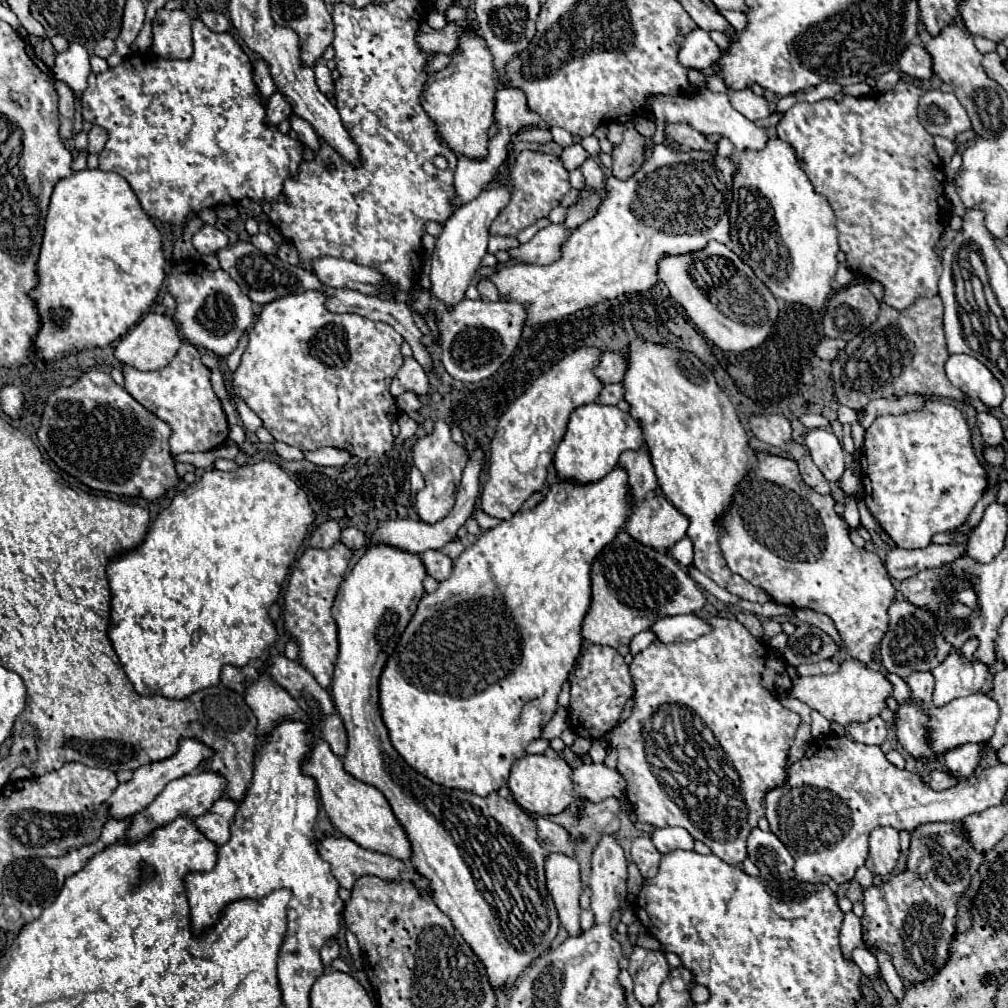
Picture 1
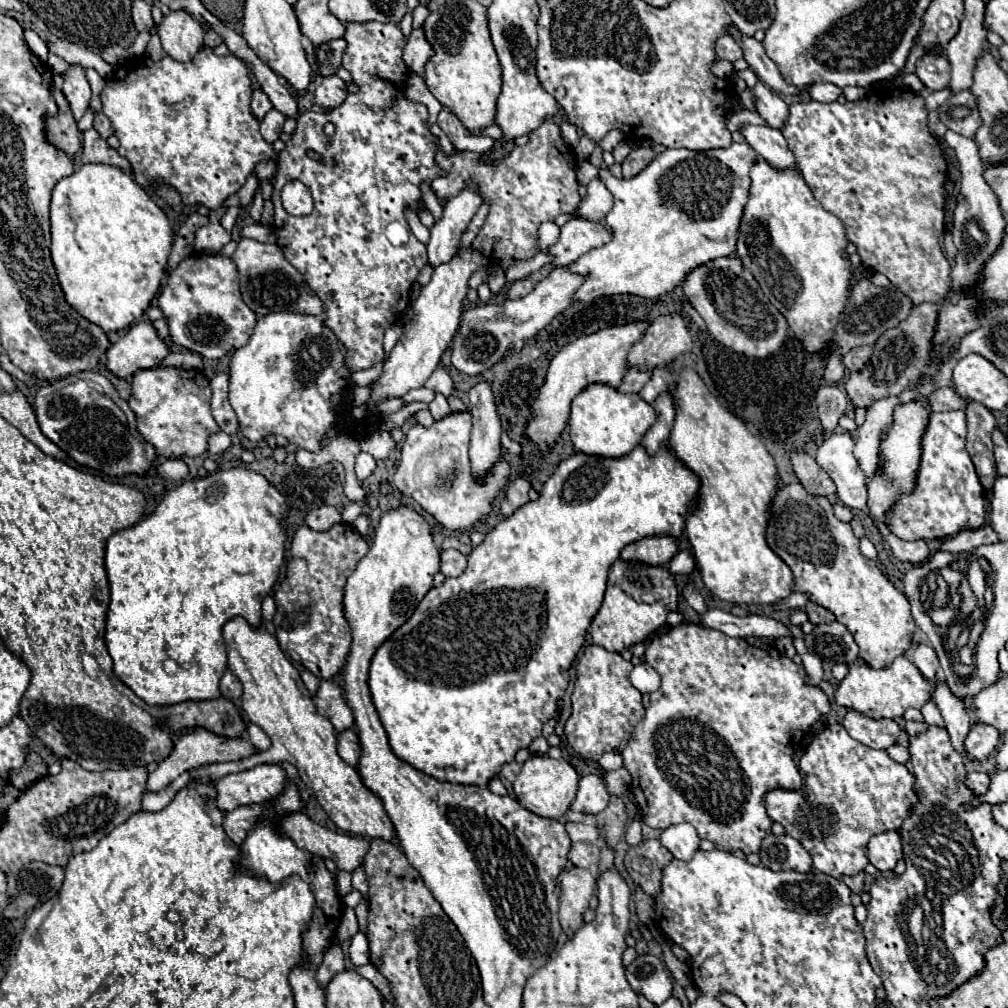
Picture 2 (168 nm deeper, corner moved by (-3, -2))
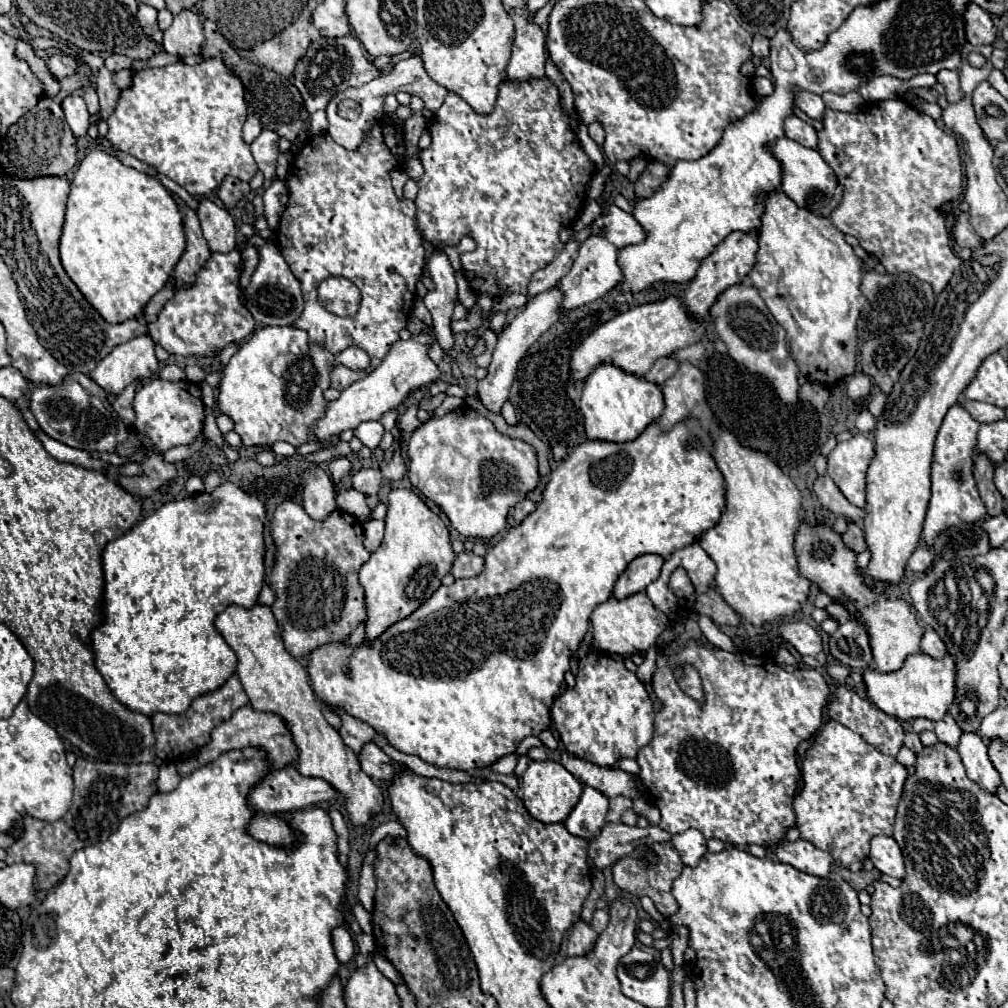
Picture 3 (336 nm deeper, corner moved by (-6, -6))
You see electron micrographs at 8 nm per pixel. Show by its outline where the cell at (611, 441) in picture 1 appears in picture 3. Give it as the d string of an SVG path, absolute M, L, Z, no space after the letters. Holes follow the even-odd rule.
M599 365L587 379L581 395L581 413L587 439L627 443L635 441L651 423L655 423L663 413L663 393L661 387L629 375L613 365Z

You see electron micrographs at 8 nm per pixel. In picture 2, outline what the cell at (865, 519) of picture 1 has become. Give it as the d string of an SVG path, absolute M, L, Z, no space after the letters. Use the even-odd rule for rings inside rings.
M878 525L882 537L888 541L894 557L902 563L912 563L912 565L920 565L924 561L928 561L930 557L930 547L926 541L902 541L898 539L894 533L890 533L884 525Z

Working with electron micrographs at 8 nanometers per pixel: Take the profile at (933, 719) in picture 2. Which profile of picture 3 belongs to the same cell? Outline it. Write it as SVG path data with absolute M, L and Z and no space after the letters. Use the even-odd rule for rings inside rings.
M947 713L943 719L939 719L937 723L935 723L935 735L939 737L939 741L943 741L943 743L947 743L949 747L957 747L957 741L959 741L959 735L961 735L961 731L959 731L959 727L957 727L957 723L955 723L955 719L951 719L951 715Z

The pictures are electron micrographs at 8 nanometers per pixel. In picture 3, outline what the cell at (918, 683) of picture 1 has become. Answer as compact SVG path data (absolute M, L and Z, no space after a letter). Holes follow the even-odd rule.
M927 629L927 631L925 631L925 635L923 635L923 639L921 639L921 651L923 651L925 655L931 655L933 659L943 659L943 655L947 653L943 641L939 639L939 635L937 635L933 629Z

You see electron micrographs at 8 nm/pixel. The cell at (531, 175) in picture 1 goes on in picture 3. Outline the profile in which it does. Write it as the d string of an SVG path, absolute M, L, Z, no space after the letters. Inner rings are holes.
M547 77L527 83L503 81L491 115L477 115L459 95L449 93L431 121L431 137L431 145L421 153L425 175L417 181L419 233L435 247L439 241L459 245L465 235L475 239L477 249L461 253L463 273L475 293L489 293L491 297L525 293L531 275L563 251L565 245L559 241L561 221L569 217L571 223L579 215L585 205L585 187L595 175L595 165L583 153L569 127L569 117L561 111L555 85Z

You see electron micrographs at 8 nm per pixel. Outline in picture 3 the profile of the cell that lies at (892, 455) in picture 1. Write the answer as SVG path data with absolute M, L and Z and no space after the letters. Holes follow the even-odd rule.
M953 405L947 411L935 441L935 457L931 467L931 501L921 533L921 543L927 545L929 549L931 543L935 543L935 539L949 527L959 527L961 523L977 523L987 515L973 477L977 431L979 431L979 423L963 407Z

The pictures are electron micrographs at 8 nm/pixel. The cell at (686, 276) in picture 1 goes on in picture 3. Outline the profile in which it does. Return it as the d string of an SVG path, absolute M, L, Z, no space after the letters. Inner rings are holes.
M739 283L739 285L723 291L711 307L711 321L715 325L719 339L727 345L729 355L737 363L745 365L751 373L759 373L759 375L767 377L773 383L777 395L787 405L793 405L797 401L799 367L791 359L791 353L787 351L783 327L779 327L779 323L767 309L765 301L761 299L761 295L755 287L751 287L751 285L747 287L747 285Z

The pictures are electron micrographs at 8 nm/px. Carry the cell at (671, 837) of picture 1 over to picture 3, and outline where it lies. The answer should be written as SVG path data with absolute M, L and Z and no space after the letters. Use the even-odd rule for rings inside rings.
M687 829L685 833L677 833L671 837L675 851L679 853L681 861L689 867L695 867L699 859L705 855L705 837L697 829Z

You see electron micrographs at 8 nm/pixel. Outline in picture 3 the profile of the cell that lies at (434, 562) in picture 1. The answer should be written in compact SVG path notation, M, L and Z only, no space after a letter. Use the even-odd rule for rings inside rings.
M467 551L467 553L461 553L455 557L451 573L455 579L465 579L465 577L479 575L481 569L483 569L483 557L477 557L475 553Z

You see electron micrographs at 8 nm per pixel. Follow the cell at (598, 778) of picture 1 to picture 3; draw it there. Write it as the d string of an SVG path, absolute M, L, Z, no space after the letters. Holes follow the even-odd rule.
M585 787L579 803L567 817L565 827L577 837L591 839L605 825L607 809L609 809L609 799L601 791L593 787Z

